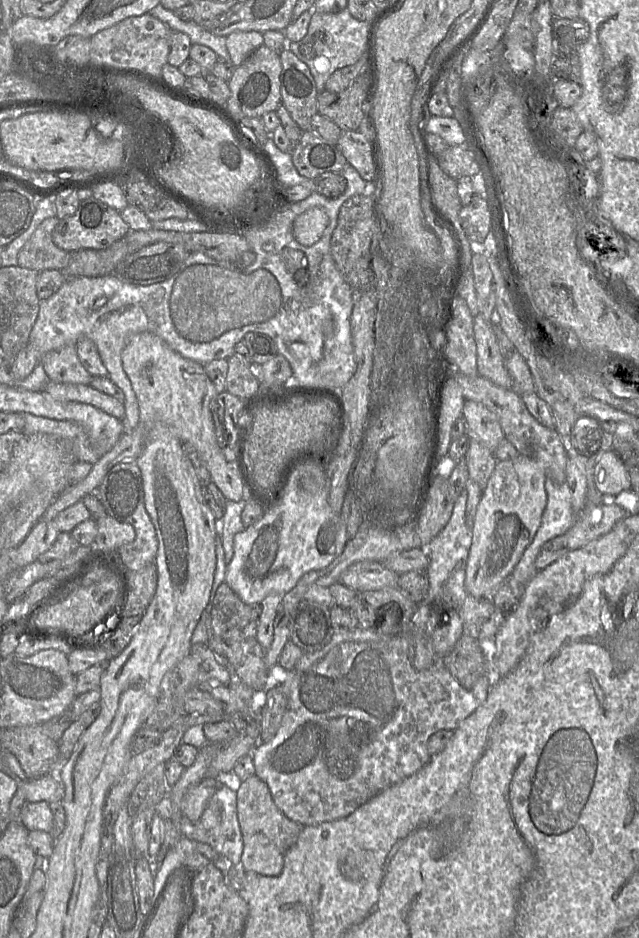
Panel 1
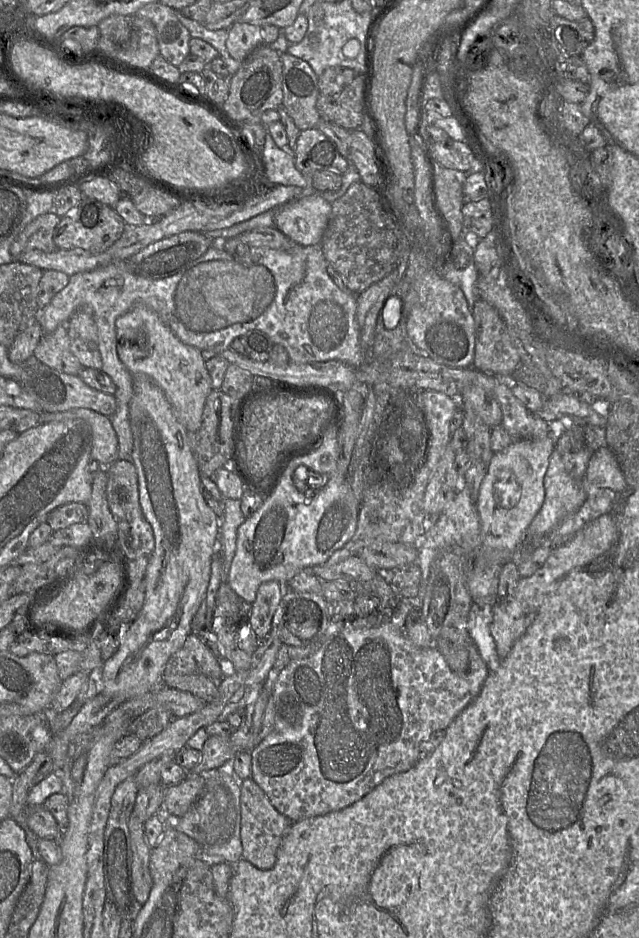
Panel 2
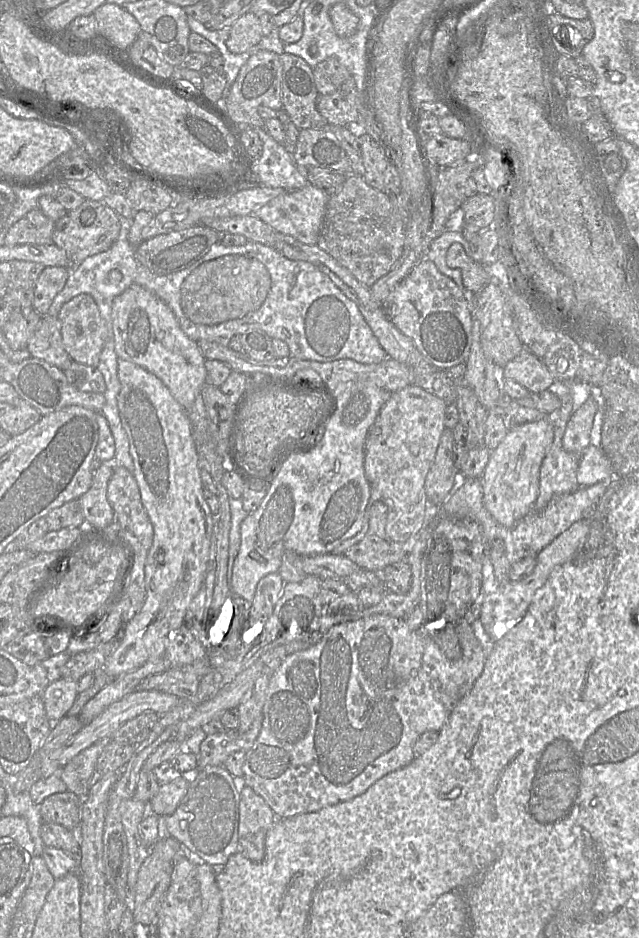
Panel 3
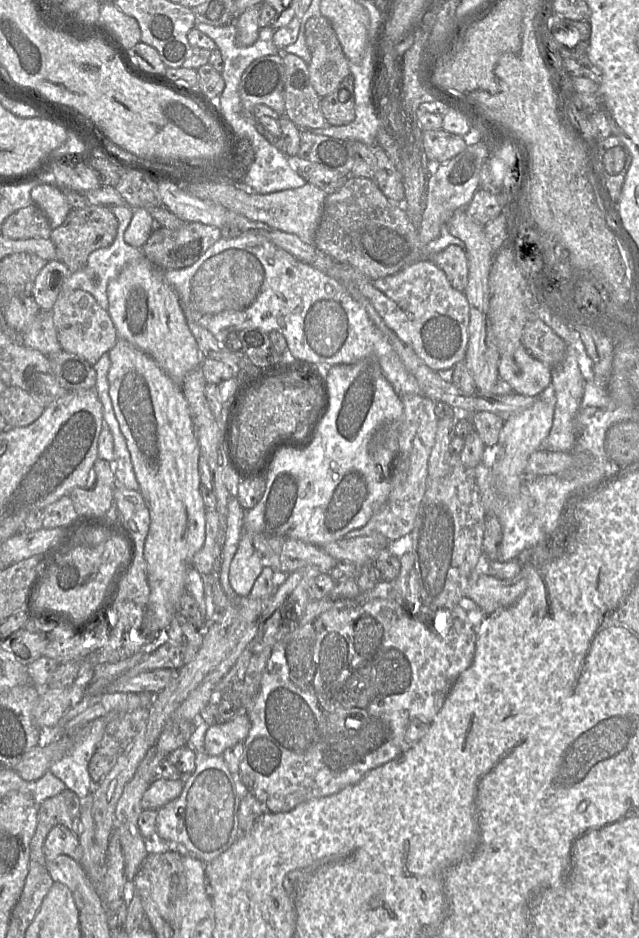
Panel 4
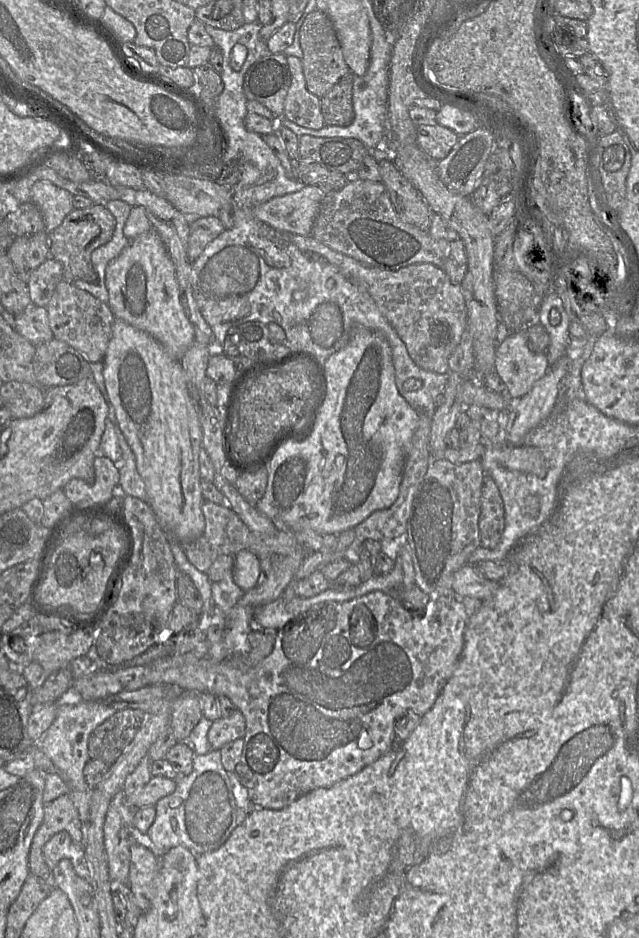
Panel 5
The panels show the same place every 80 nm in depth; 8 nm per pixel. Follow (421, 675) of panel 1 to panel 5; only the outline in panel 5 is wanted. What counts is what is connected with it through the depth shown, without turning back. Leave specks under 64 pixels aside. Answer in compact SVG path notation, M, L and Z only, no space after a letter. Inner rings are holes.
M373 591L345 602L326 601L313 605L296 619L288 622L283 628L277 629L271 654L257 665L247 663L247 653L232 655L220 662L209 660L207 657L169 655L144 665L147 684L177 685L186 691L199 694L207 692L228 697L242 712L246 723L243 750L234 772L240 783L247 789L249 799L255 807L279 810L314 790L330 787L358 774L393 749L397 749L399 744L394 730L397 719L407 711L414 711L423 716L433 708L458 666L468 620L466 607L457 595L431 596L424 613L414 614L406 609L400 601L385 592Z

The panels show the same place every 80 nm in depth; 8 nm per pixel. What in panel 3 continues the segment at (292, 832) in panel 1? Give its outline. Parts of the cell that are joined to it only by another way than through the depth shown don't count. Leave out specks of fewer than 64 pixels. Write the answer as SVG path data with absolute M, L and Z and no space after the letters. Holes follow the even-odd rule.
M245 785L240 793L238 839L240 850L253 862L265 857L267 832L280 819L251 787Z

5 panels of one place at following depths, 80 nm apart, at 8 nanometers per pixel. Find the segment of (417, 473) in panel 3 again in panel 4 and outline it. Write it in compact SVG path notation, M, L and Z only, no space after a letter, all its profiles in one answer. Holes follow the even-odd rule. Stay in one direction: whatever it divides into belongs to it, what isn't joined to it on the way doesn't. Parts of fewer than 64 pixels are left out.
M419 394L400 396L404 406L403 416L399 421L382 425L373 435L370 443L370 454L378 453L385 448L394 452L391 467L391 490L385 508L372 515L369 522L361 528L351 530L344 539L370 536L380 533L388 540L394 541L410 534L428 485L428 462L435 443L439 418L435 413L436 402Z

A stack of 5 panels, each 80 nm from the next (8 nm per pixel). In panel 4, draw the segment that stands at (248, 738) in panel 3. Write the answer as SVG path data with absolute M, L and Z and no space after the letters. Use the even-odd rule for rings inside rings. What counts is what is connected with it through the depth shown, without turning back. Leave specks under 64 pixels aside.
M239 712L230 721L211 725L205 735L205 753L222 756L227 748L245 741L250 727L250 719L244 712Z

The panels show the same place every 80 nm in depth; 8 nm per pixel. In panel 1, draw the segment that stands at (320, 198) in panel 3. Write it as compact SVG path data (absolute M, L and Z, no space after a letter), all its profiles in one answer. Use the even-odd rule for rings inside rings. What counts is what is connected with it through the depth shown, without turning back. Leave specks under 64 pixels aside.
M311 207L298 215L292 223L292 234L303 246L315 244L324 233L328 224L328 216L319 207Z

